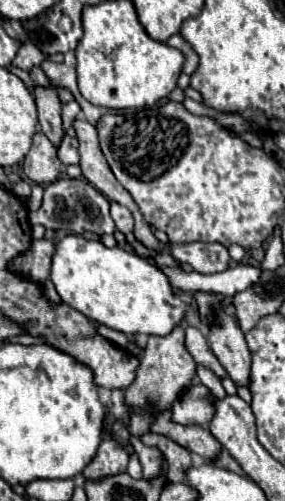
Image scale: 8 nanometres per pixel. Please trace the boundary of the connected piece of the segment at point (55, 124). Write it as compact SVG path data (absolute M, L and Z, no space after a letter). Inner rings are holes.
M34 85L32 95L36 99L38 105L38 119L40 119L40 127L42 133L58 147L58 141L64 137L62 131L62 119L60 119L60 99L58 99L58 91L52 85Z

